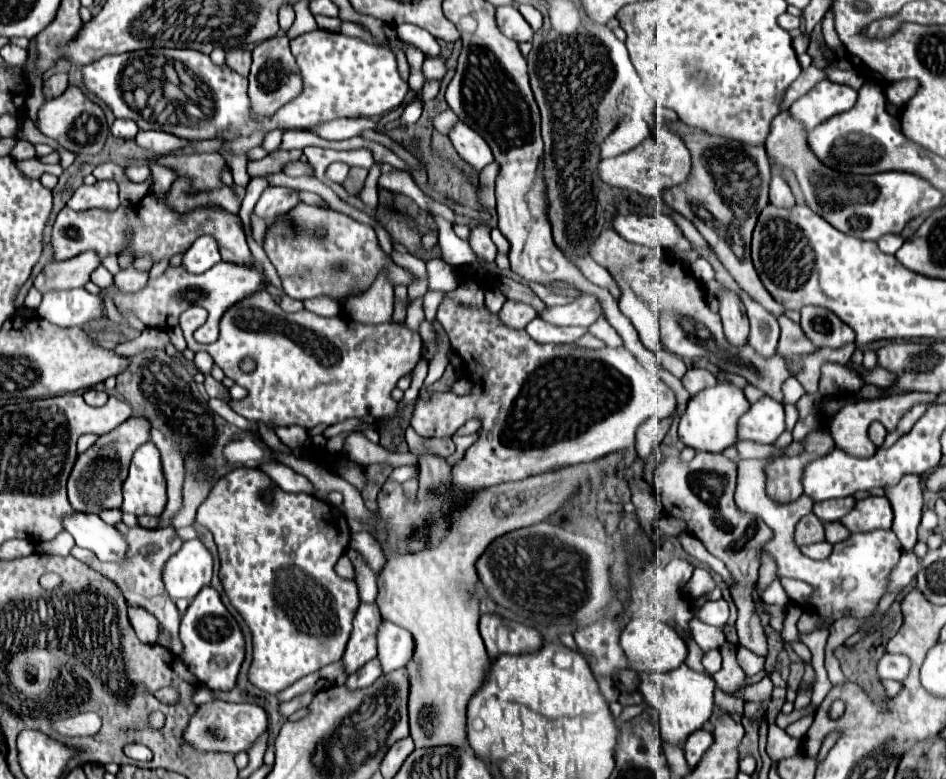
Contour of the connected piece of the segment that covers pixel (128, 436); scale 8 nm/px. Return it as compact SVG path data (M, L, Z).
M132 416L108 434L102 434L92 448L78 456L68 478L68 500L76 512L98 514L104 508L122 506L122 482L128 476L132 454L138 446L150 440L150 420L144 416Z

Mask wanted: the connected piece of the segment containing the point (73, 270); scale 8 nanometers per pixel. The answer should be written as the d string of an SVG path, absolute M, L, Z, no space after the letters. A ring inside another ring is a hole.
M92 252L78 254L76 258L70 258L64 262L52 262L36 276L34 286L42 294L50 290L82 288L90 280L90 274L96 270L98 264L100 260Z

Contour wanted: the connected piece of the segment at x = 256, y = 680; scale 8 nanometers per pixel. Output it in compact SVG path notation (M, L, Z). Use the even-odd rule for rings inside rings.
M238 466L212 488L208 500L198 508L196 524L214 534L220 554L220 582L252 632L254 660L248 678L256 688L278 694L302 676L342 658L360 596L354 580L346 580L334 572L334 564L346 552L350 540L348 524L336 508L306 492L284 492L260 468ZM264 490L272 492L270 500L262 498Z

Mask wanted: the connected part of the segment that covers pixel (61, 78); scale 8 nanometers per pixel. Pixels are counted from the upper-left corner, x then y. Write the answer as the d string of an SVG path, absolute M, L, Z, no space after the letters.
M64 72L54 74L44 84L44 94L46 94L46 98L54 98L54 96L60 96L66 88L68 88L68 74L64 74Z

